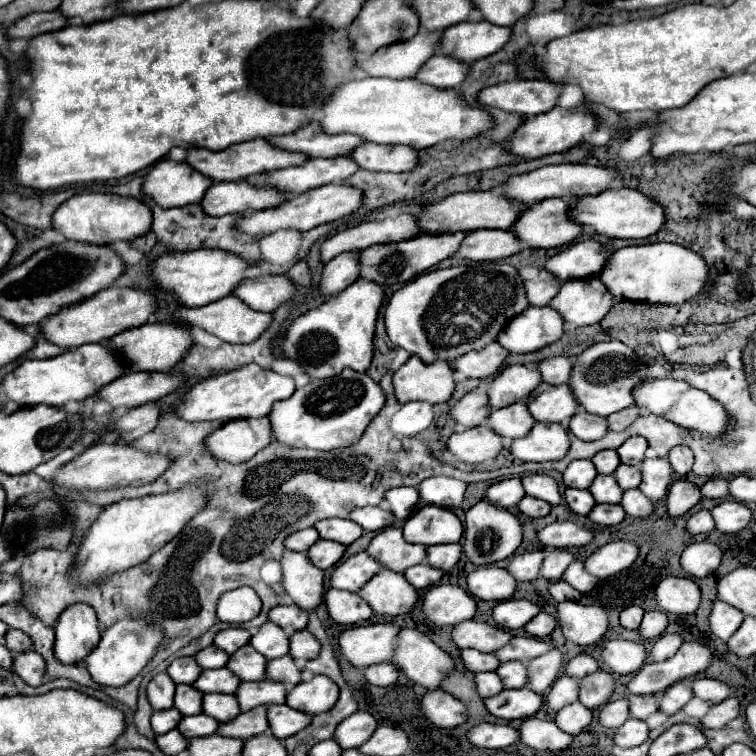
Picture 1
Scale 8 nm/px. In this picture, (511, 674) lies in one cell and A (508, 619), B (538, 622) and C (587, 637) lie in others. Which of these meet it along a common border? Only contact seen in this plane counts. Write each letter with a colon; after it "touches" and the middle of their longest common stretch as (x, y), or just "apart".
A: apart
B: apart
C: apart

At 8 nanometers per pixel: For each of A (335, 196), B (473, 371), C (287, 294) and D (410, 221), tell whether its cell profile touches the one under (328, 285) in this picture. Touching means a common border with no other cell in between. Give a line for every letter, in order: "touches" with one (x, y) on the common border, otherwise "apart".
A: apart
B: apart
C: apart
D: touches (342, 253)

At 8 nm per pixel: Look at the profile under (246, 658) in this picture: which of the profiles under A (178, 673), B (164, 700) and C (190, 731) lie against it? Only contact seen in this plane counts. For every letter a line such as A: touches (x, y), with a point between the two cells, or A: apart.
A: apart
B: apart
C: apart

